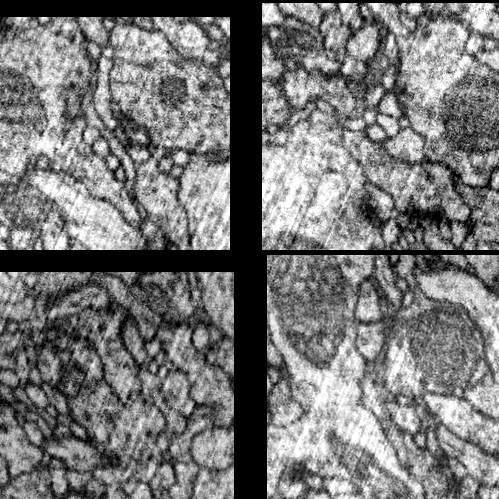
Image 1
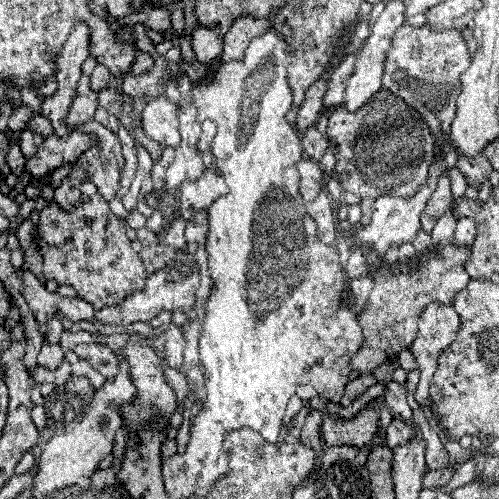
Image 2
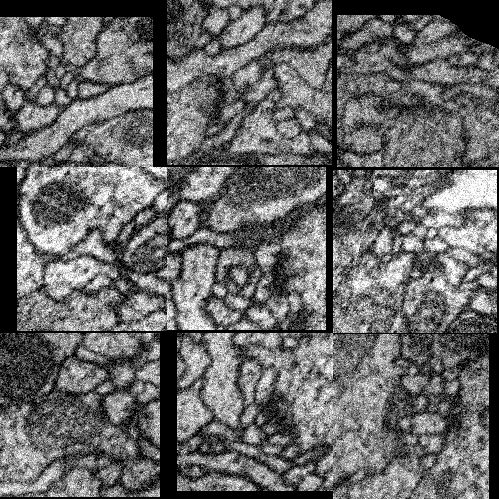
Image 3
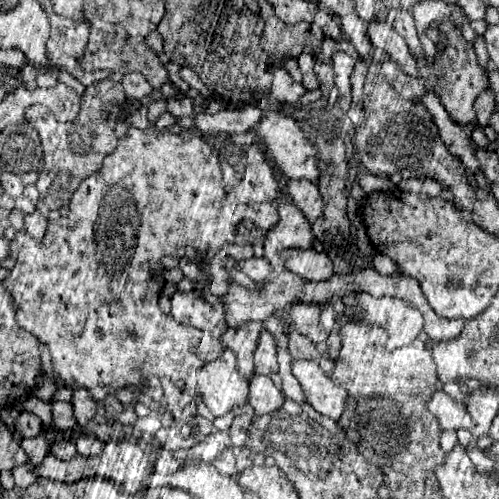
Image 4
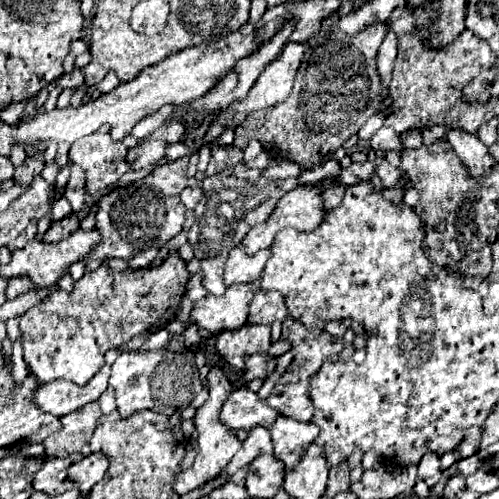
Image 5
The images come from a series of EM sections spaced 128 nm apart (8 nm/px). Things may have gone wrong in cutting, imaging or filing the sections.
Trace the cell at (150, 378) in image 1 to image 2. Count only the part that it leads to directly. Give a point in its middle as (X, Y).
(130, 160)

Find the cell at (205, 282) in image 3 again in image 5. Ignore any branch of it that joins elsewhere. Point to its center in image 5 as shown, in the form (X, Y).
(229, 313)

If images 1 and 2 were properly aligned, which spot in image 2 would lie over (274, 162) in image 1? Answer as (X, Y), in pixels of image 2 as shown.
(290, 368)

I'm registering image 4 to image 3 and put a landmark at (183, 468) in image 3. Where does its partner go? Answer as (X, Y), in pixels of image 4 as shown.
(194, 432)

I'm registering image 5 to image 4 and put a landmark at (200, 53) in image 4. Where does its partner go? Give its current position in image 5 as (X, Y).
(346, 108)

